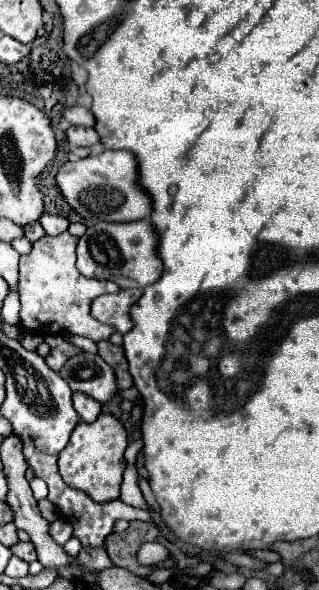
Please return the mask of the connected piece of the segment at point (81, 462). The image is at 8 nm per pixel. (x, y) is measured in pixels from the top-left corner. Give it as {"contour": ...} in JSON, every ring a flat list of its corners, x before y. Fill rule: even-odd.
{"contour":[[77,391,77,393,73,393,73,403,75,403,75,411,79,413,79,417,85,423,83,421,77,423,77,427,71,433,67,447,61,451,59,473,69,487,85,491,97,503,119,499,123,471,127,465,125,457,123,457,123,453,129,445,127,431,117,417,105,415,105,413,99,415,101,405,95,399,89,399,89,395,83,395,81,391]]}

